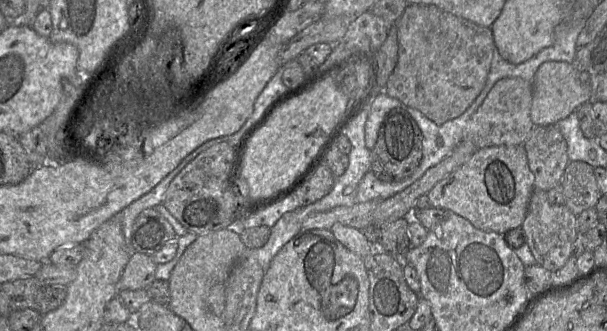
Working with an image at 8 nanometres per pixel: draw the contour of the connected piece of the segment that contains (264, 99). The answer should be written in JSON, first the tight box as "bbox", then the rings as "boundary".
{"bbox":[219,69,291,147],"boundary":[[[279,69],[257,97],[254,103],[253,112],[244,125],[234,134],[219,137],[220,142],[227,142],[234,147],[239,142],[242,135],[260,121],[269,109],[289,92],[291,91],[284,85],[281,69]]]}

